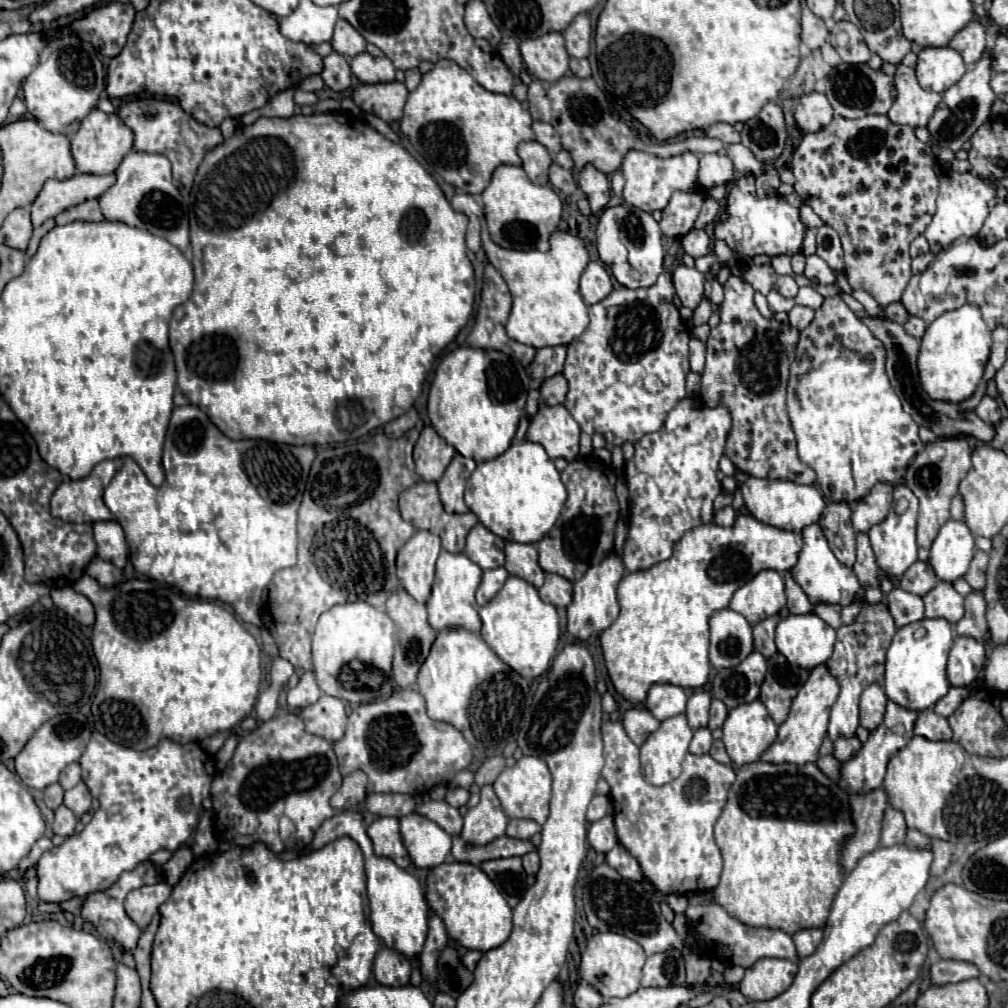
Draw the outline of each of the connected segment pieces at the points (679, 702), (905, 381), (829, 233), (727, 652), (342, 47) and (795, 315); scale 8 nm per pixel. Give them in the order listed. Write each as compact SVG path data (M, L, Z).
M664 683L664 685L652 685L646 697L646 707L658 721L664 721L668 717L684 713L686 701L688 697L682 687Z
M864 315L862 317L862 323L872 331L872 335L884 345L886 349L886 373L890 377L890 383L896 391L896 395L900 397L902 401L902 407L906 413L912 415L912 419L918 423L918 425L924 425L924 427L930 427L938 437L976 437L984 443L990 443L996 435L996 429L988 423L984 423L978 415L974 413L966 413L962 415L958 411L958 407L954 403L948 403L948 401L936 401L936 399L930 399L922 385L920 385L920 379L918 379L918 365L916 365L916 359L918 359L918 351L920 351L920 343L906 333L906 329L898 323L894 323L892 319L888 317L878 317L878 315Z
M822 225L816 235L816 245L818 245L816 255L822 257L834 273L840 273L844 263L842 263L842 245L840 245L838 233L828 225Z
M720 609L710 617L710 663L716 669L734 667L752 651L752 625L744 615Z
M344 19L336 23L334 37L332 37L332 47L336 53L352 59L354 55L366 51L366 39Z
M796 305L788 311L788 317L790 317L790 325L796 327L798 331L804 331L812 319L814 319L814 309L810 307L804 307L804 305Z

